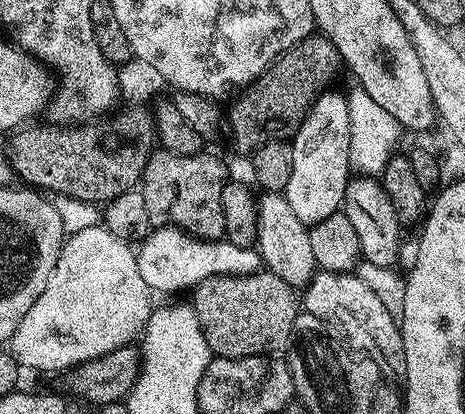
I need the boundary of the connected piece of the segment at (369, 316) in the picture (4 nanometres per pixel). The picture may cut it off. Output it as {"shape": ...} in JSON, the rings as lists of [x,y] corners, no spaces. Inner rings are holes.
{"shape":[[[324,270],[315,273],[301,291],[300,302],[305,313],[316,316],[321,322],[326,323],[335,335],[345,339],[359,355],[372,359],[383,379],[405,379],[404,340],[399,323],[394,321],[379,297],[354,272],[333,274]]]}

